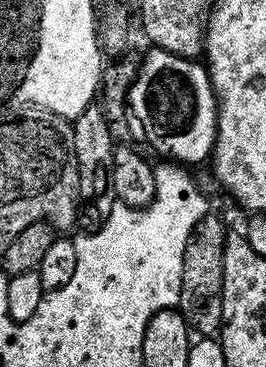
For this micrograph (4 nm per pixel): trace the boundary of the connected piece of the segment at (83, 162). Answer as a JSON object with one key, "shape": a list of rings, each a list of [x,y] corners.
{"shape":[[[92,107],[74,121],[75,146],[77,147],[77,163],[79,172],[79,187],[81,190],[81,208],[78,224],[84,225],[87,231],[98,230],[113,215],[113,207],[117,204],[115,188],[113,187],[113,159],[117,142],[109,131],[107,117],[102,108]]]}

